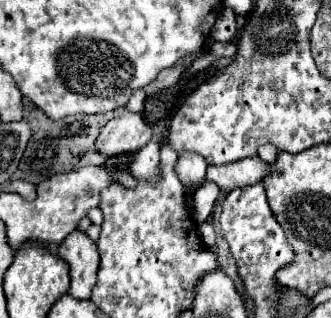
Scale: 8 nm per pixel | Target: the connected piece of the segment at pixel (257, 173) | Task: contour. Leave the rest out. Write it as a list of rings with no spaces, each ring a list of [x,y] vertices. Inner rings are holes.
[[[258,156],[248,160],[238,160],[232,164],[222,166],[208,166],[206,180],[216,182],[224,192],[230,192],[238,186],[250,186],[256,182],[262,182],[264,176],[270,172],[270,164],[260,160]]]

